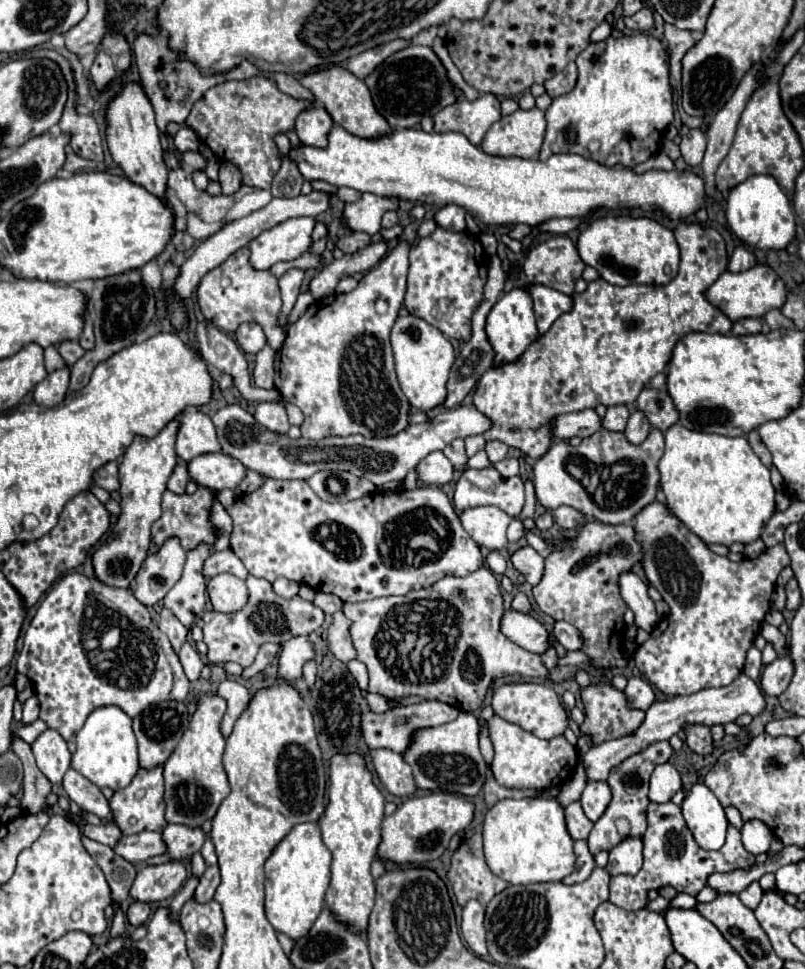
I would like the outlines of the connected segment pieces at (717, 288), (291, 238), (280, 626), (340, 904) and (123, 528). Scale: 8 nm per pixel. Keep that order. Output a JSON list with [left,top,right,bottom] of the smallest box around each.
[[707,264,787,322],[249,218,315,270],[203,576,325,668],[319,754,385,934],[91,420,177,588]]

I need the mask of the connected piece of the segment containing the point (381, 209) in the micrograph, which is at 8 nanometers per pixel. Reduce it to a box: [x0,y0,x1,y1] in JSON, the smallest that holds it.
[343,192,399,234]

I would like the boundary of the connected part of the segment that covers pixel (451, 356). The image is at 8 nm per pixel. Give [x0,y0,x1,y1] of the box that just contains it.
[391,314,455,410]

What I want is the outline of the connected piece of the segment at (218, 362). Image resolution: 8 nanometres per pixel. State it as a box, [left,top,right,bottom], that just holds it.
[195,322,279,402]

